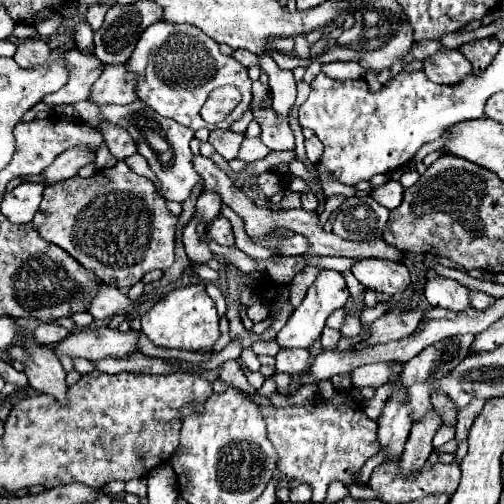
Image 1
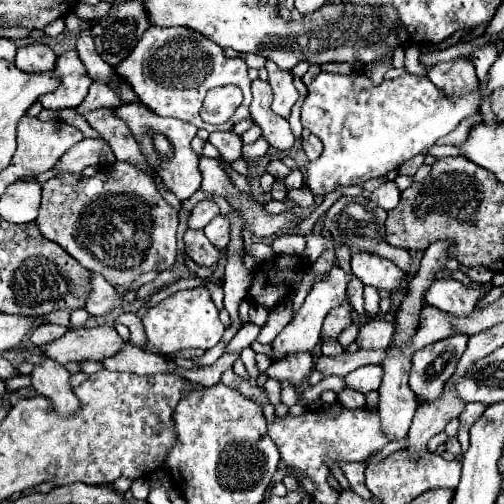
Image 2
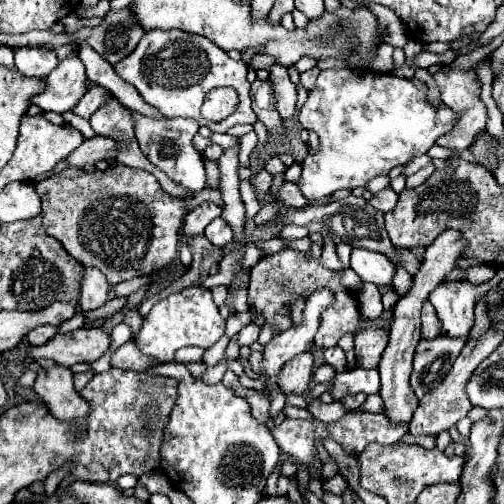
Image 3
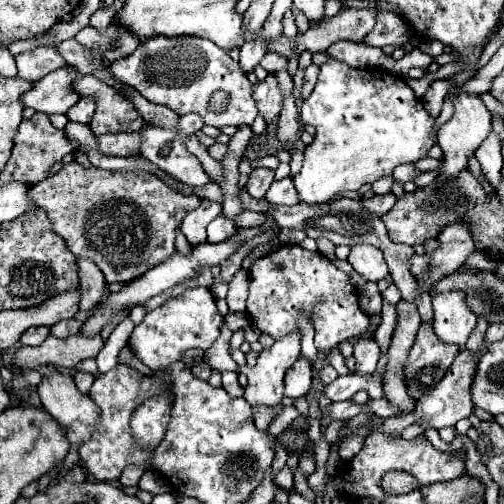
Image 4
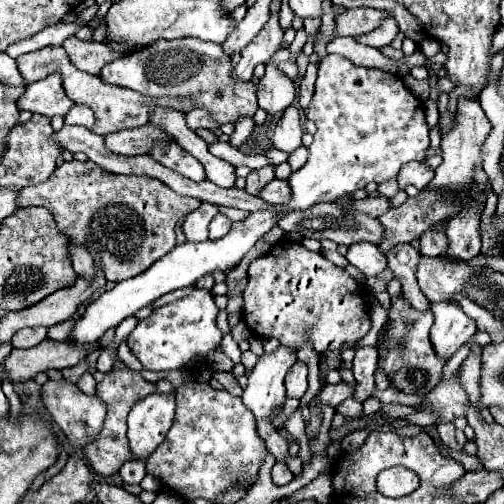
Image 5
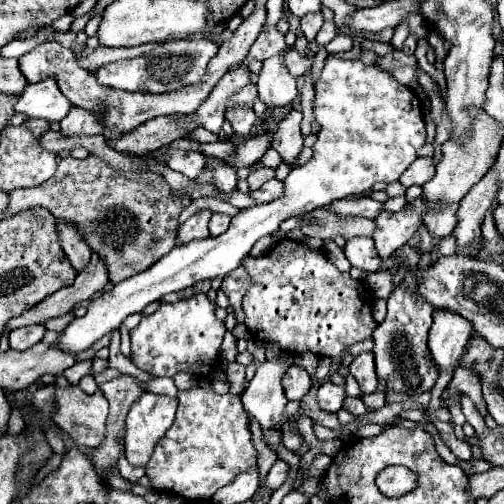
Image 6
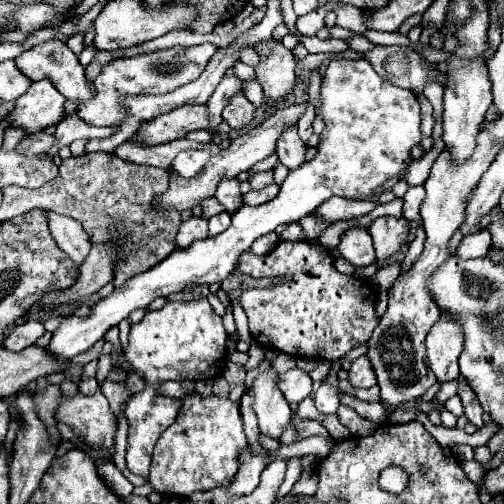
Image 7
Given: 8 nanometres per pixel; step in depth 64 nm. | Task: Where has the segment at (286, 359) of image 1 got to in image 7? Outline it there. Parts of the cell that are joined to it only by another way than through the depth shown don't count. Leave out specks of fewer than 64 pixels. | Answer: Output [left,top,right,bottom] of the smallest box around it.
[278,368,312,402]

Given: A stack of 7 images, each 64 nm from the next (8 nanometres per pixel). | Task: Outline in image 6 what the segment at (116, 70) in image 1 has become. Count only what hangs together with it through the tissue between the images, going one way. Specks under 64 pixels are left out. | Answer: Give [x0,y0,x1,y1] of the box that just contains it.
[60,106,104,138]

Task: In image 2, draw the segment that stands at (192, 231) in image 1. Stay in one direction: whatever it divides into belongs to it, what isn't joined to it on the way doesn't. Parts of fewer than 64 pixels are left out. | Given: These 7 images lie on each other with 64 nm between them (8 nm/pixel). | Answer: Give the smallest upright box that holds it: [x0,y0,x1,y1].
[184,230,220,266]

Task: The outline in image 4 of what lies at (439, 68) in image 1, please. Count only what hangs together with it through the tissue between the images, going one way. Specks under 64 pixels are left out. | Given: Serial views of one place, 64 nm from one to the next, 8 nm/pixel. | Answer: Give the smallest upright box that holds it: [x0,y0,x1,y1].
[438,86,490,180]

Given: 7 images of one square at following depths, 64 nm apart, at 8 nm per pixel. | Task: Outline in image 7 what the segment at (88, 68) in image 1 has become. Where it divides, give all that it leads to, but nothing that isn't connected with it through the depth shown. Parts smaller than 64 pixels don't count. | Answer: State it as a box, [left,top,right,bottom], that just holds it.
[6,80,64,134]

